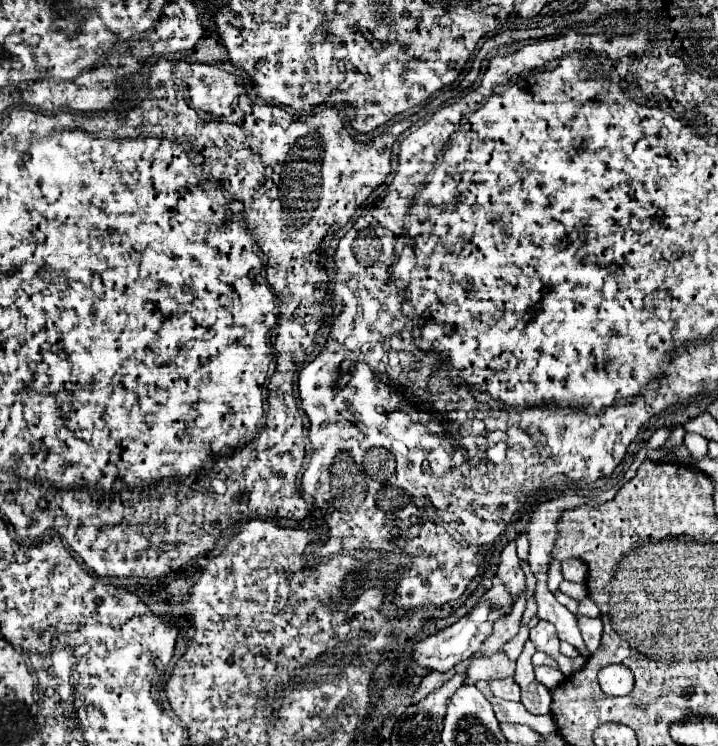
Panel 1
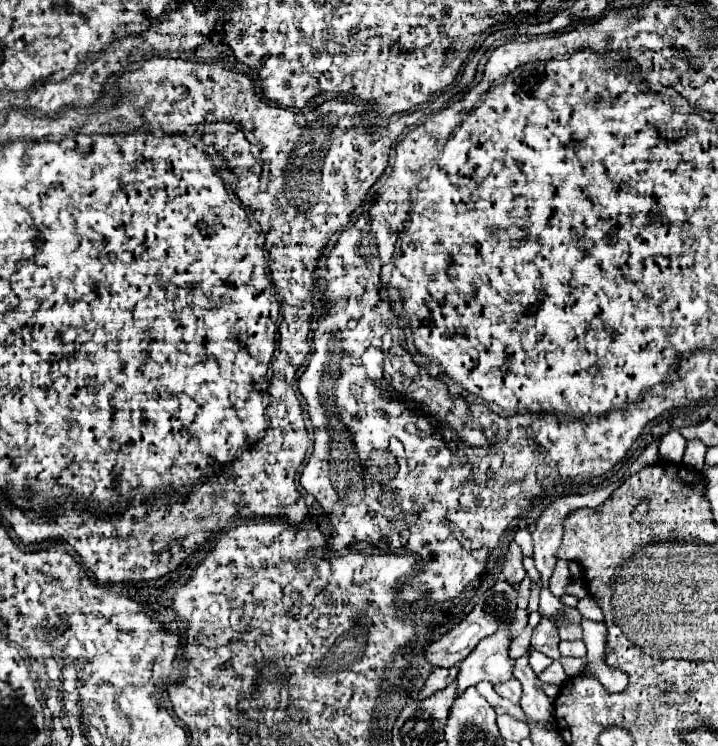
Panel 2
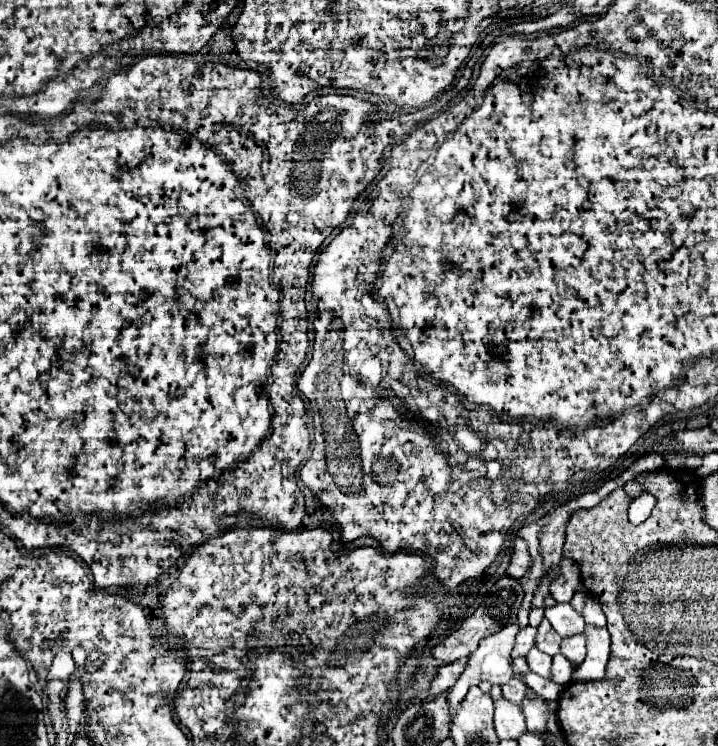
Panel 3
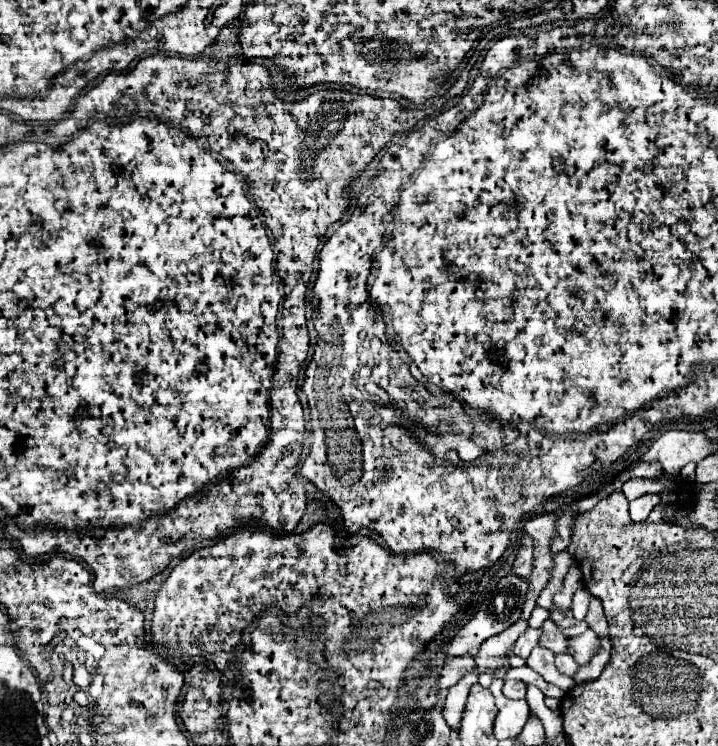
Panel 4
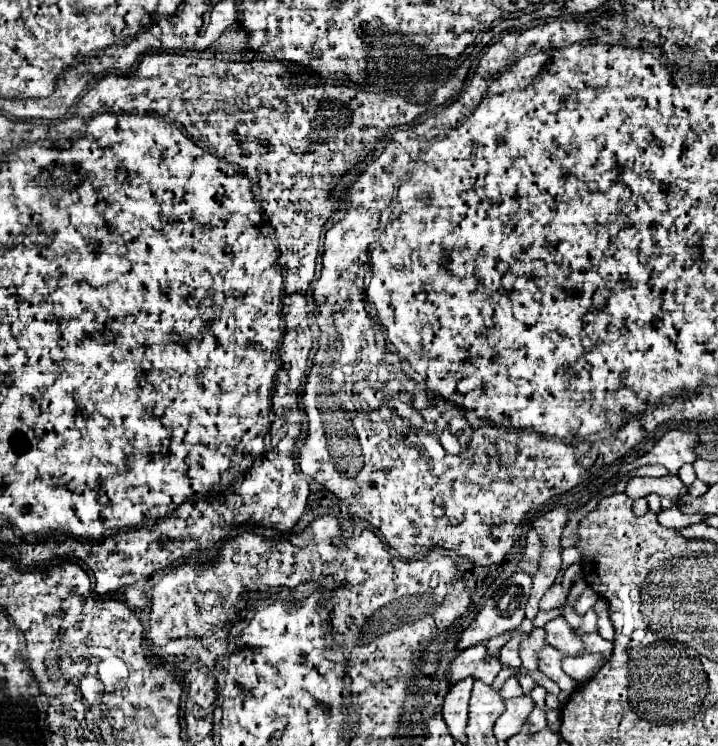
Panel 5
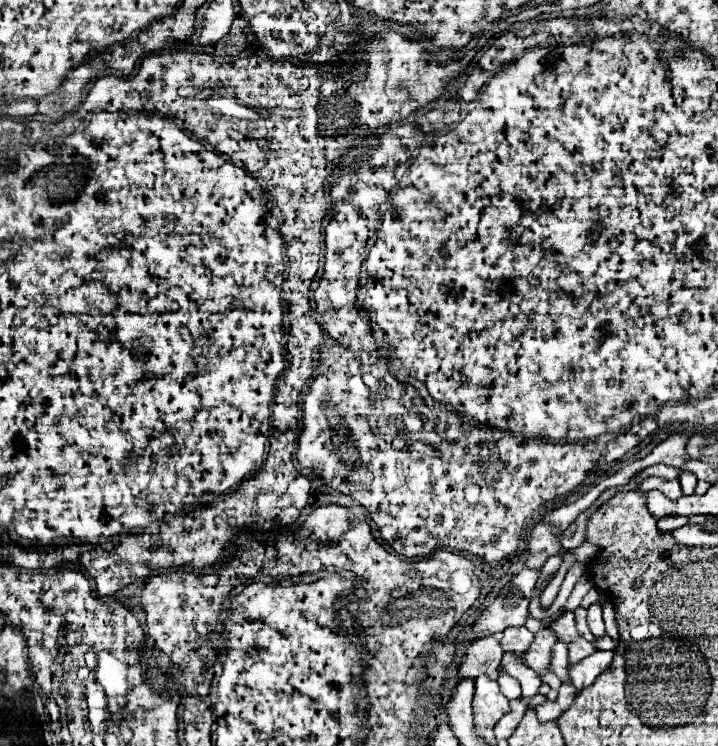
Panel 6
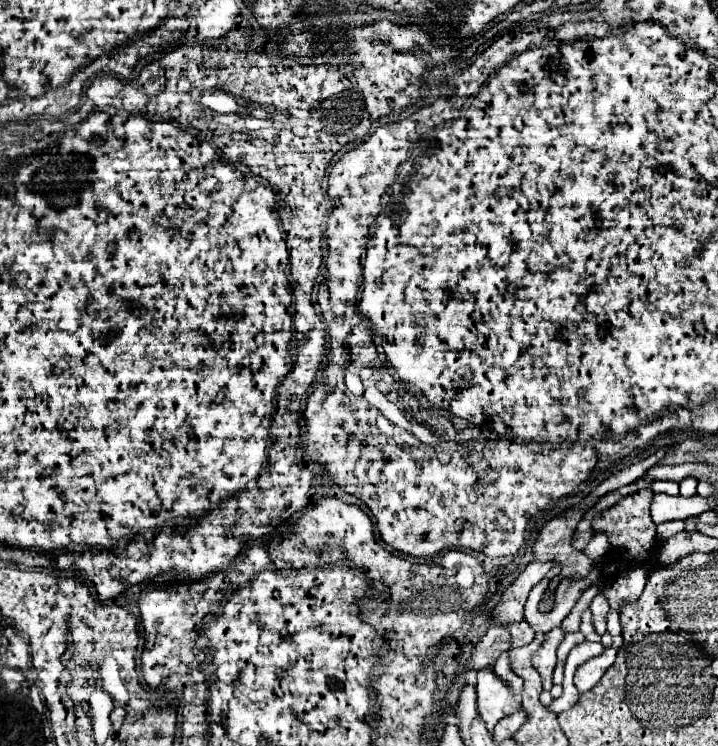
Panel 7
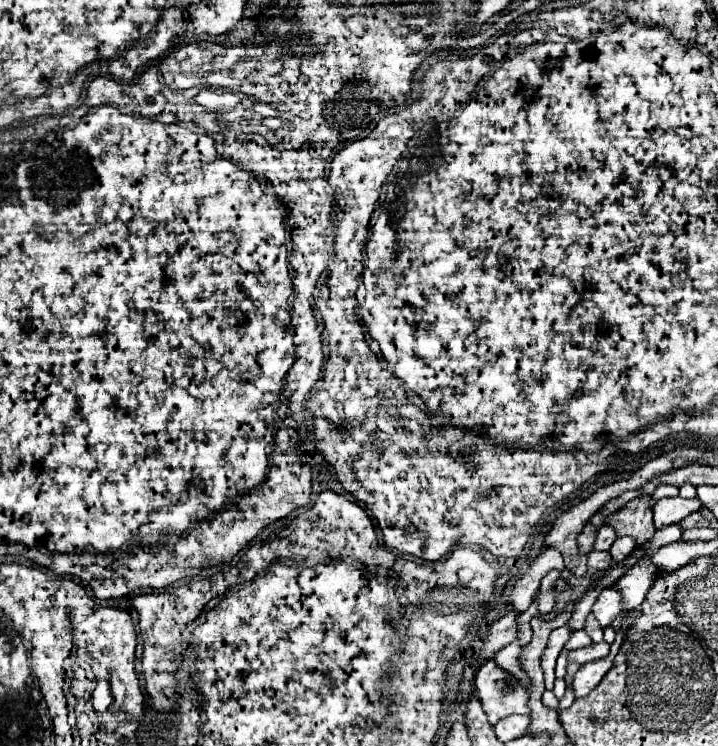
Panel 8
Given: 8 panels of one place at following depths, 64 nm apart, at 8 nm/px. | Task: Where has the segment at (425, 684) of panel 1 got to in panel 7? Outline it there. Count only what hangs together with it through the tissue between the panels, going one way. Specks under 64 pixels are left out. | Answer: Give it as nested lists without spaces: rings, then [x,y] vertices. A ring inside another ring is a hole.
[[[490,626],[488,632],[476,642],[468,668],[470,670],[482,670],[482,668],[492,668],[502,652],[510,648],[510,634],[506,626]]]

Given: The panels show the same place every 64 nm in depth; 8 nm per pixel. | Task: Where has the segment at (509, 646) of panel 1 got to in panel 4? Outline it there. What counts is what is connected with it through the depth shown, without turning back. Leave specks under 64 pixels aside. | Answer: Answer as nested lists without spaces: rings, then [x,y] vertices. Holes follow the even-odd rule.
[[[528,628],[528,630],[526,630],[524,634],[520,634],[520,638],[516,640],[516,644],[514,644],[514,654],[526,660],[526,658],[530,656],[532,648],[538,646],[538,638],[540,638],[540,630]]]

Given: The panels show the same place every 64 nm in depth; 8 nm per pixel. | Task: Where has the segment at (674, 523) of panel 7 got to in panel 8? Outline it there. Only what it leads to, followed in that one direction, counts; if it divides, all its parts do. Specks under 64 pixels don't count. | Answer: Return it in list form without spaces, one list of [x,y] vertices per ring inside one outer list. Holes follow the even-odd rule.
[[[670,524],[670,526],[664,526],[664,528],[656,530],[656,534],[654,534],[652,540],[650,540],[650,556],[652,556],[660,546],[664,546],[664,544],[668,544],[668,542],[680,540],[680,536],[682,536],[680,524]]]

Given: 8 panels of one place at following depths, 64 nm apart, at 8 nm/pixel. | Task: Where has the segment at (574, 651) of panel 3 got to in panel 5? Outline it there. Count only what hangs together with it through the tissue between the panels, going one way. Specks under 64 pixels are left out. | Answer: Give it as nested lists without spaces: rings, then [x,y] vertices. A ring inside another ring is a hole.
[[[596,632],[584,634],[580,638],[582,638],[582,644],[584,644],[584,654],[604,654],[606,658],[612,654],[612,642],[606,642]]]

